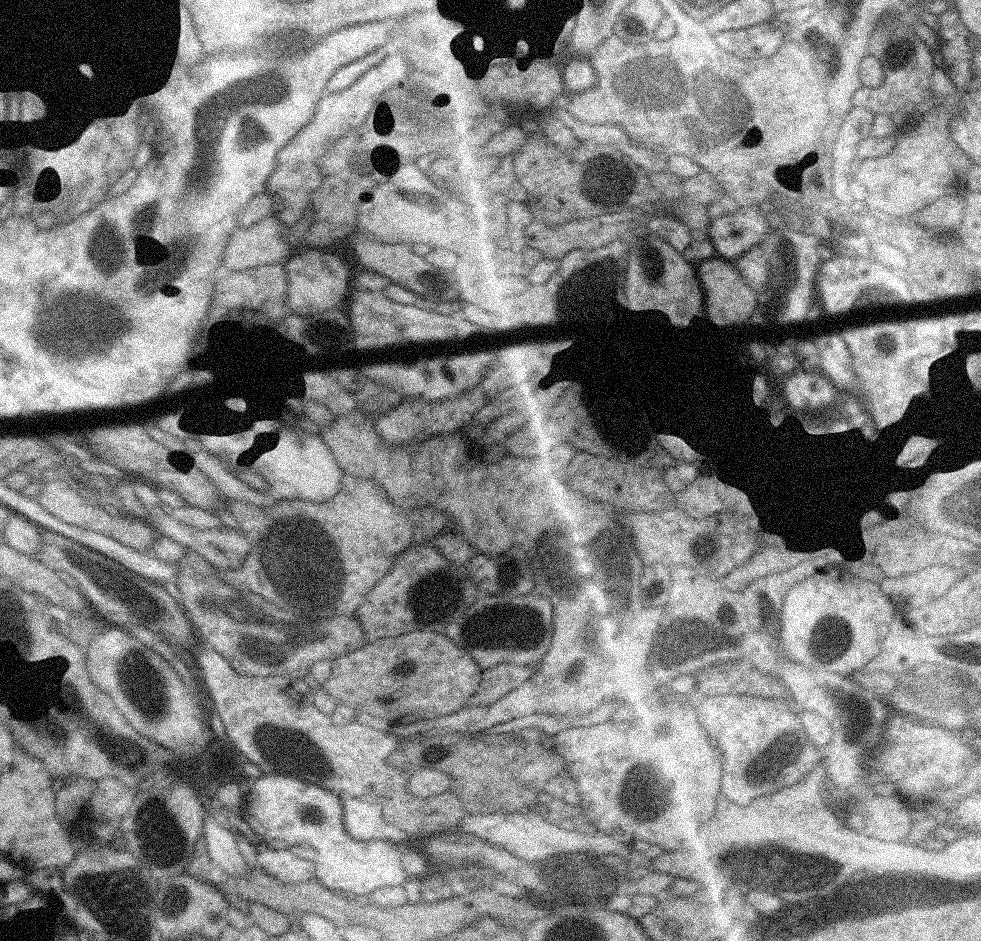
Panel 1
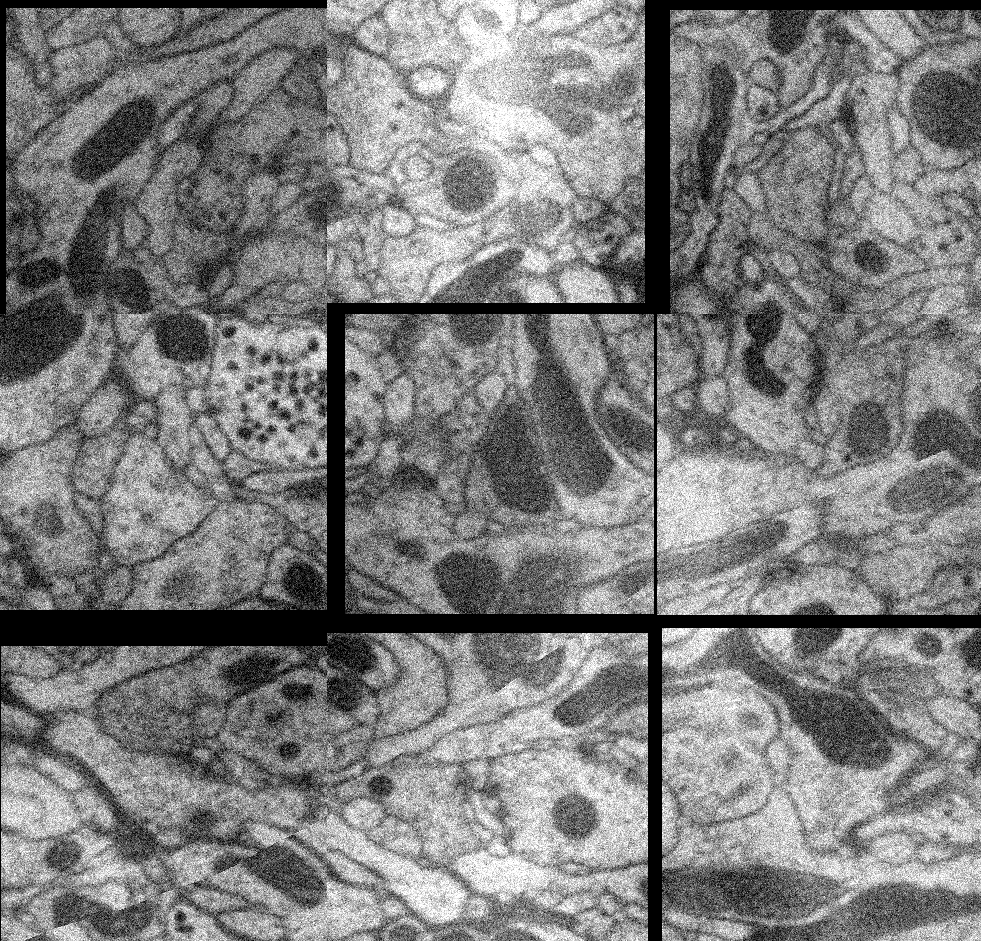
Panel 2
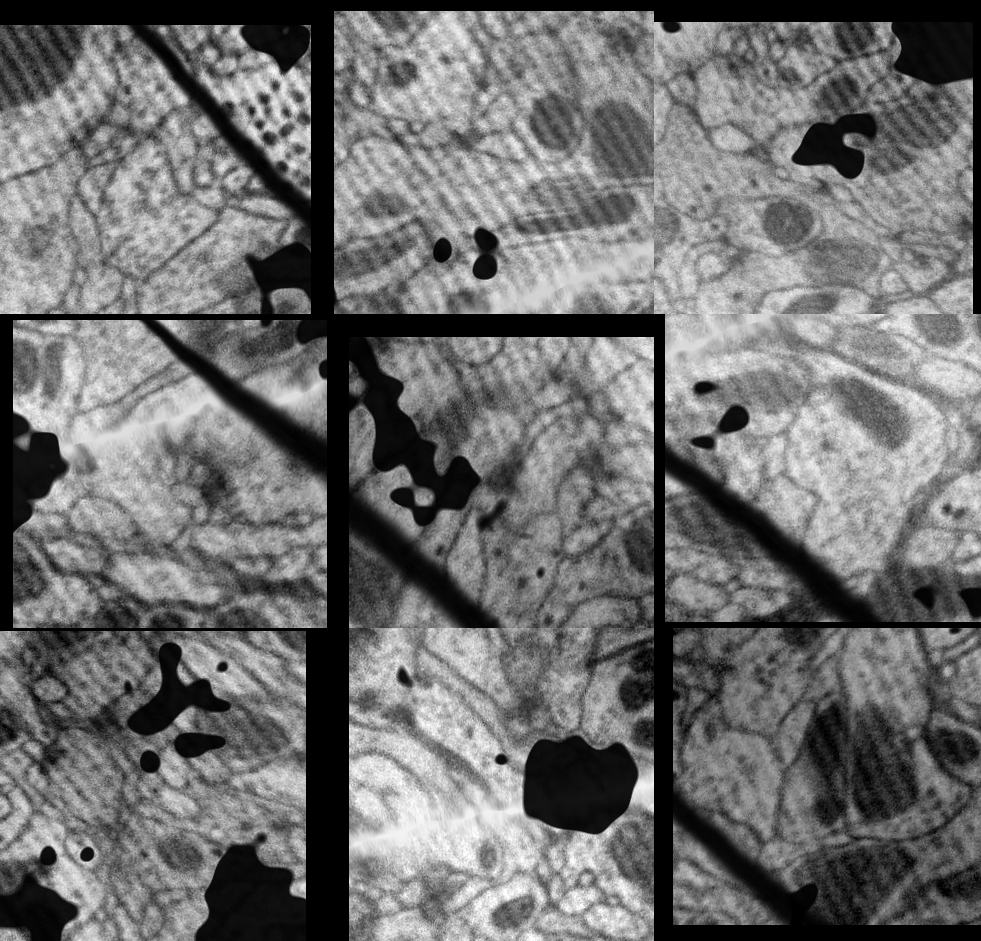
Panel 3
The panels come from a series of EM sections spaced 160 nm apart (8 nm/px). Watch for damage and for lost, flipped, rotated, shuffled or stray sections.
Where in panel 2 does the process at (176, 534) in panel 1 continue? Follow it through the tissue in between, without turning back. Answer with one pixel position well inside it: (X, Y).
(118, 586)

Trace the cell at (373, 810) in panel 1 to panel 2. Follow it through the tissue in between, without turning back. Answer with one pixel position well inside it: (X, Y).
(350, 872)

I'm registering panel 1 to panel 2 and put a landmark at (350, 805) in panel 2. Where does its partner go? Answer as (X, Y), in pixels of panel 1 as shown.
(396, 774)

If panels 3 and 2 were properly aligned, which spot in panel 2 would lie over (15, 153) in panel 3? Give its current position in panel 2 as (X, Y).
(8, 427)

